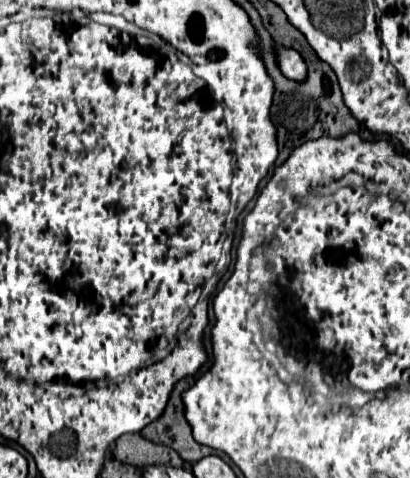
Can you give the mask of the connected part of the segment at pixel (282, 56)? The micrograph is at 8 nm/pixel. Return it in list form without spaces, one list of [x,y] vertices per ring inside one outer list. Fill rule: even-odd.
[[[275,46],[275,60],[285,78],[299,82],[307,76],[307,66],[301,60],[301,54],[297,50],[285,48],[285,46]]]

